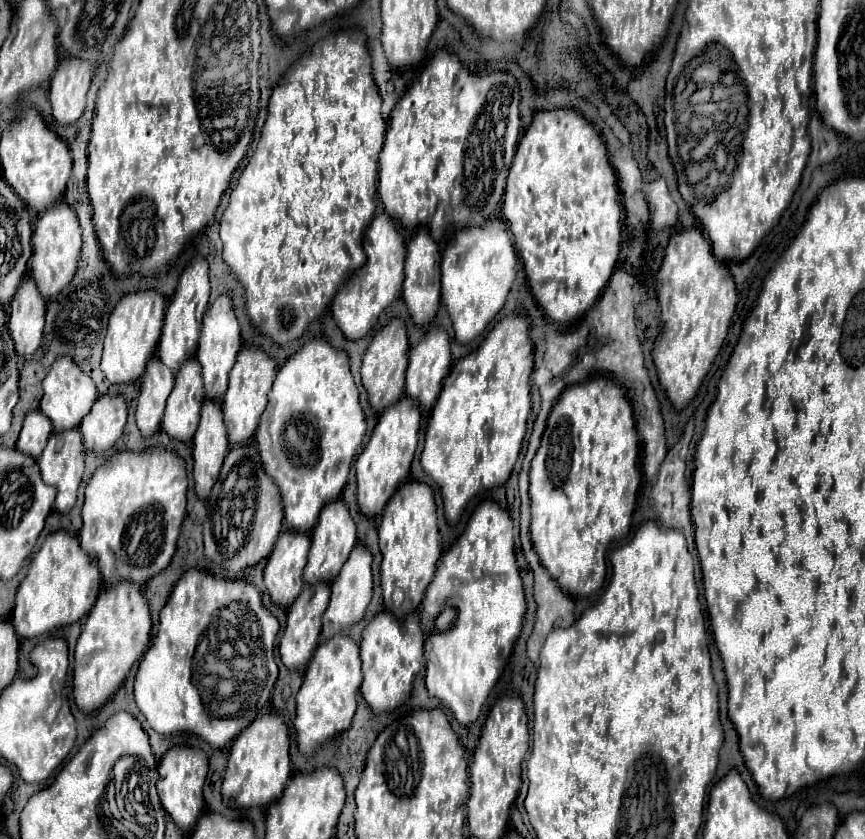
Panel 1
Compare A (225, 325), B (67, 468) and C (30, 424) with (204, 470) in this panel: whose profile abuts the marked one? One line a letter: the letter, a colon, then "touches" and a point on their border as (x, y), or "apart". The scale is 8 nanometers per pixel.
A: touches (213, 398)
B: apart
C: apart

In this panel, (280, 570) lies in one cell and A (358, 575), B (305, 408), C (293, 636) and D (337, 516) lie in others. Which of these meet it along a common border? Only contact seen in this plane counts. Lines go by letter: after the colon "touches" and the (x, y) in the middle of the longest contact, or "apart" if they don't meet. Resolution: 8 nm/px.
A: apart
B: touches (296, 530)
C: touches (297, 597)
D: touches (307, 557)

